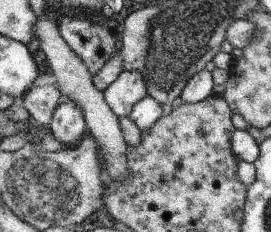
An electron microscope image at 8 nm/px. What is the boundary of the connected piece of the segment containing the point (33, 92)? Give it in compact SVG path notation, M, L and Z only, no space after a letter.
M56 85L32 86L22 99L31 120L46 128L52 121L55 109L62 102L61 93Z

